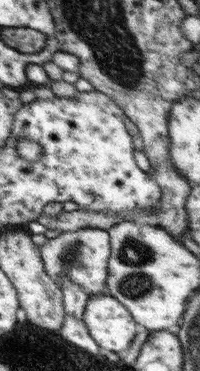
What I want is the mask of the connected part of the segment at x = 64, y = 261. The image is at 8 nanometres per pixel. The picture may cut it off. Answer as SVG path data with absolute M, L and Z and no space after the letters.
M83 227L78 231L62 232L39 247L44 269L58 285L61 286L59 274L64 274L72 282L78 284L88 296L107 291L108 258L111 252L108 231L99 227Z

